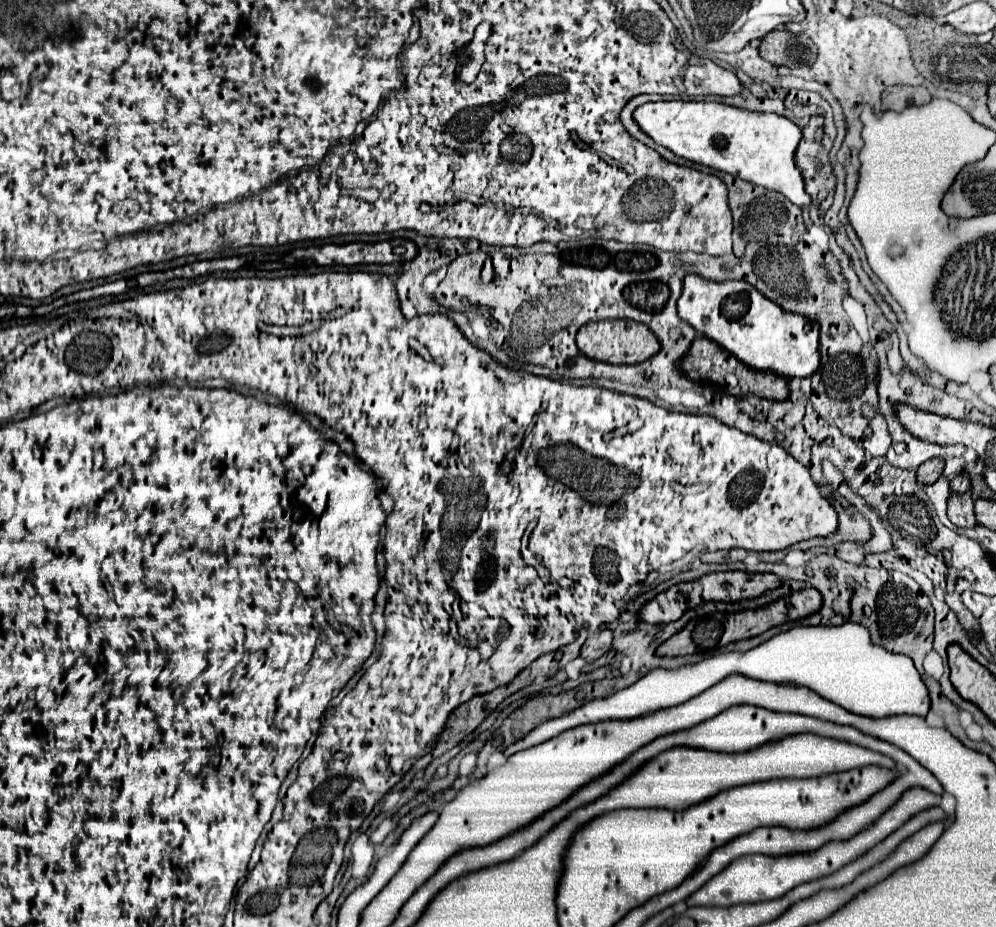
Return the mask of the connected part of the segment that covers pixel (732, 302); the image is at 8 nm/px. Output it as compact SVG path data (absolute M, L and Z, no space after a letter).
M687 274L677 312L699 334L709 336L751 368L777 372L785 378L805 378L819 368L819 326L811 324L807 330L807 318L781 310L749 282L707 282L697 274Z

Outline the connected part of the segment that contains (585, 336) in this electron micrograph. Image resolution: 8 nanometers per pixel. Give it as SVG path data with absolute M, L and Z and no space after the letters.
M625 318L597 320L583 324L581 330L577 332L577 346L587 358L609 364L637 364L659 352L659 340L655 338L655 334L645 324Z

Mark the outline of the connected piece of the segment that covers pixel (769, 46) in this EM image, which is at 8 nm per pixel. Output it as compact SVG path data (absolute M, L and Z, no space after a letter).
M773 30L761 38L759 56L775 66L797 68L815 56L815 46L811 38L795 36L787 30Z

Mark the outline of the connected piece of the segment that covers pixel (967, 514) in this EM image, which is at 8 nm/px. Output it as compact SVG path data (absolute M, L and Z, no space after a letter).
M971 492L953 494L953 496L949 498L947 516L949 516L949 520L951 520L955 526L959 526L959 528L977 526L975 514L973 514L973 498L971 498Z

